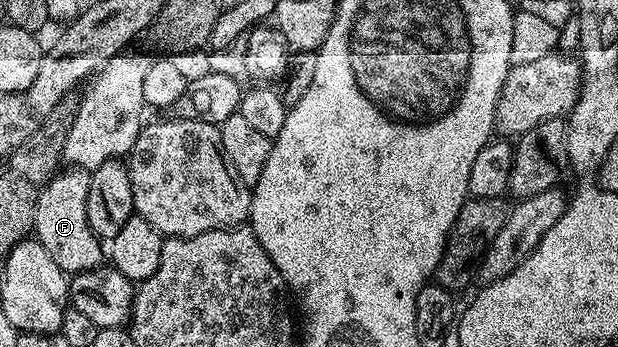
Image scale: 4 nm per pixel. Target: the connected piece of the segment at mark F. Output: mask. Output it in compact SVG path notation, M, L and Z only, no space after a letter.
M62 169L38 194L38 204L34 210L34 229L38 243L48 249L52 261L60 265L67 276L79 275L81 271L91 271L104 263L104 243L92 233L88 225L88 185L90 171L86 169Z

